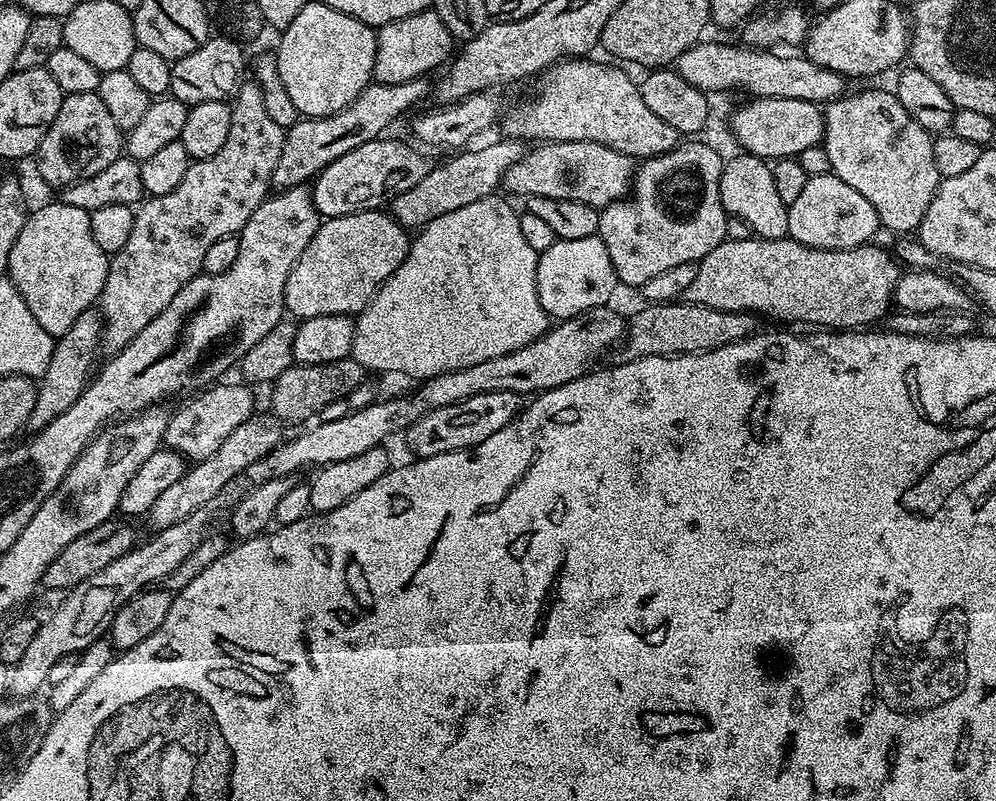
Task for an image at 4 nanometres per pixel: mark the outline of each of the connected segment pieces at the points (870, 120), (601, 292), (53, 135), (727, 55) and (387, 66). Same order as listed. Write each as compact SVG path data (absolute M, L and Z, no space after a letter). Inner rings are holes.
M889 89L852 90L847 95L850 102L846 102L846 110L850 114L858 108L858 118L846 118L846 136L824 136L822 141L830 154L831 175L842 178L846 186L854 186L874 206L885 229L900 232L896 234L915 233L942 179L934 164L933 133L919 126Z
M599 235L590 238L570 238L562 240L557 238L550 250L540 253L538 258L538 300L542 302L542 310L553 321L568 320L572 316L580 316L589 312L591 308L602 308L609 303L608 300L618 289L614 262L610 262L610 253L606 251L606 242L600 240Z
M99 92L90 94L67 94L54 122L46 130L42 142L36 147L34 161L40 176L52 188L63 190L71 184L82 182L98 170L106 170L110 162L122 155L122 133L114 126Z
M701 42L690 50L683 52L679 60L675 61L674 68L682 78L686 78L686 82L690 82L692 86L698 86L698 90L702 90L706 94L728 92L731 88L745 88L746 91L752 92L748 94L753 97L798 98L802 102L810 102L821 106L826 106L831 100L837 100L838 97L845 95L845 77L839 76L834 70L826 70L826 66L818 66L818 62L809 60L803 54L779 56L778 53L779 51L766 48L749 48L740 42L737 42L737 44L707 44L707 42Z
M431 10L419 12L410 18L402 18L398 22L379 25L372 75L382 84L410 82L410 78L432 74L432 71L444 59L445 63L453 52L454 41L450 30L446 30L442 18L438 18L438 14Z

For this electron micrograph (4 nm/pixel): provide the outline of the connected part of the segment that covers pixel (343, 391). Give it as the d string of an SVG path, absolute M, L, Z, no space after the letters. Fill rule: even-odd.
M351 358L326 362L322 365L293 363L291 368L282 370L282 374L278 374L278 378L273 380L270 385L270 391L272 391L271 415L285 425L300 423L303 425L305 422L319 417L322 406L326 406L330 402L347 400L350 393L365 380L366 369L357 360Z

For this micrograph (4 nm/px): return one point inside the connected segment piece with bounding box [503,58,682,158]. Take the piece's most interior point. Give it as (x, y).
(583, 100)

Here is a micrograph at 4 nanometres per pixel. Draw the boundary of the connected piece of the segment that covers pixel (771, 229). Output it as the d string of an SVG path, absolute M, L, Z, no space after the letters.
M739 154L731 160L725 159L722 178L720 179L720 197L722 206L729 217L741 220L753 228L755 235L762 240L782 240L788 236L788 205L782 202L778 195L778 189L774 186L774 174L772 164L767 159L753 156L751 154Z

